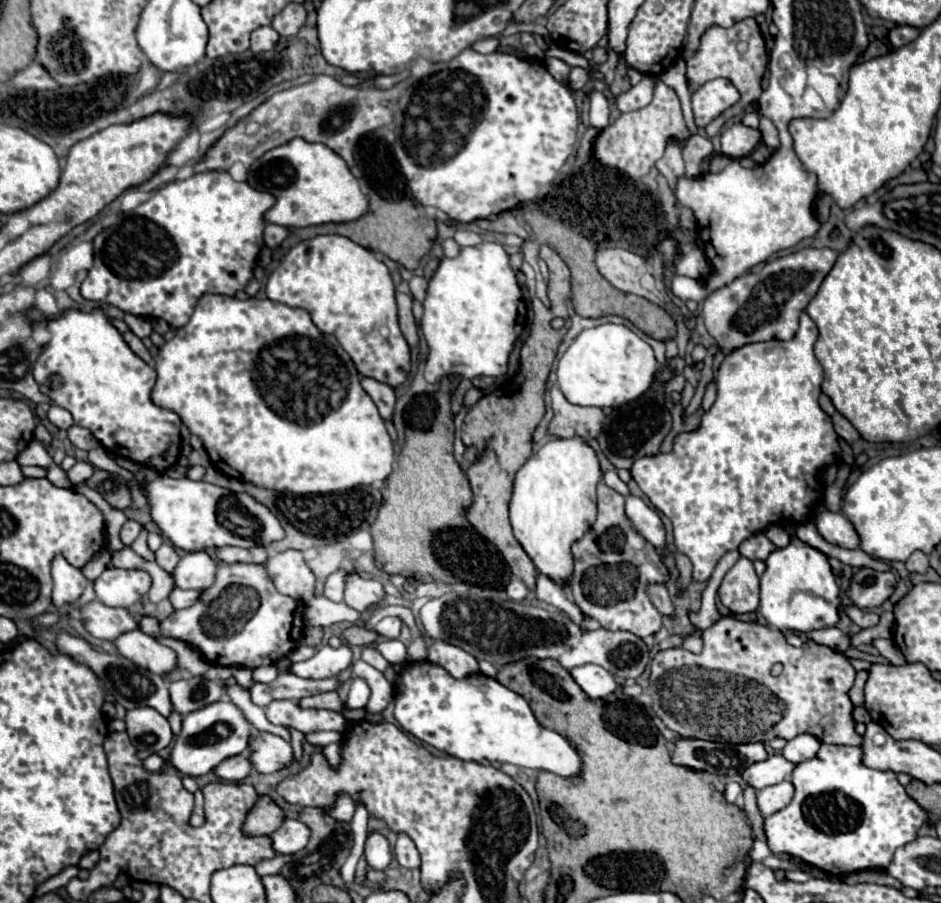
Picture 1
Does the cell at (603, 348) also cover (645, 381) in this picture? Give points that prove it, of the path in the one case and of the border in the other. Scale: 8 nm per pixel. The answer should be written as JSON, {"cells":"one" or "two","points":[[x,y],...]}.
{"cells":"one","points":[[624,362]]}

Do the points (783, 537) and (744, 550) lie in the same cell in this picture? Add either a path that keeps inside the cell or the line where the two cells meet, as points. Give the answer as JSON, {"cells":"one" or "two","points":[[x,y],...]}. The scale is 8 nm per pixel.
{"cells":"two","points":[[763,531],[763,534],[767,536],[767,538],[776,546],[776,548]]}

